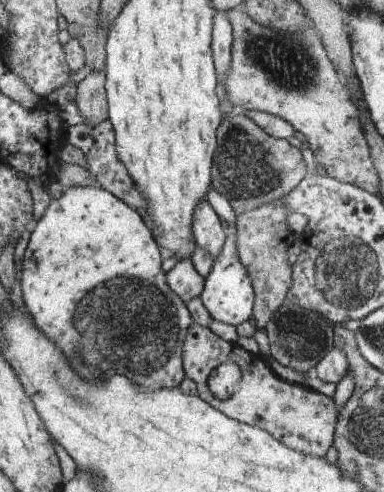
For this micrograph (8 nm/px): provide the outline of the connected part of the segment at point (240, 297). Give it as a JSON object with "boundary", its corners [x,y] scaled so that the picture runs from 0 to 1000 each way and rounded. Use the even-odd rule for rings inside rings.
{"boundary":[[[549,380],[542,394],[544,411],[573,435],[573,441],[594,451],[591,488],[578,514],[557,537],[555,549],[539,559],[531,591],[521,606],[552,648],[615,663],[635,652],[656,654],[664,628],[664,581],[643,543],[630,535],[617,492],[617,433],[604,411],[589,404],[560,380]]]}

